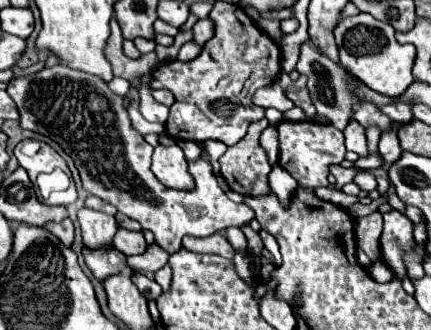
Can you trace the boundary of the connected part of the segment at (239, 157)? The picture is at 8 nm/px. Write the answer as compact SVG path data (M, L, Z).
M265 118L253 122L245 138L227 148L227 152L219 158L221 174L229 188L243 196L269 194L267 176L271 172L271 164L267 160L267 152L259 144L259 136L267 126L269 122Z

